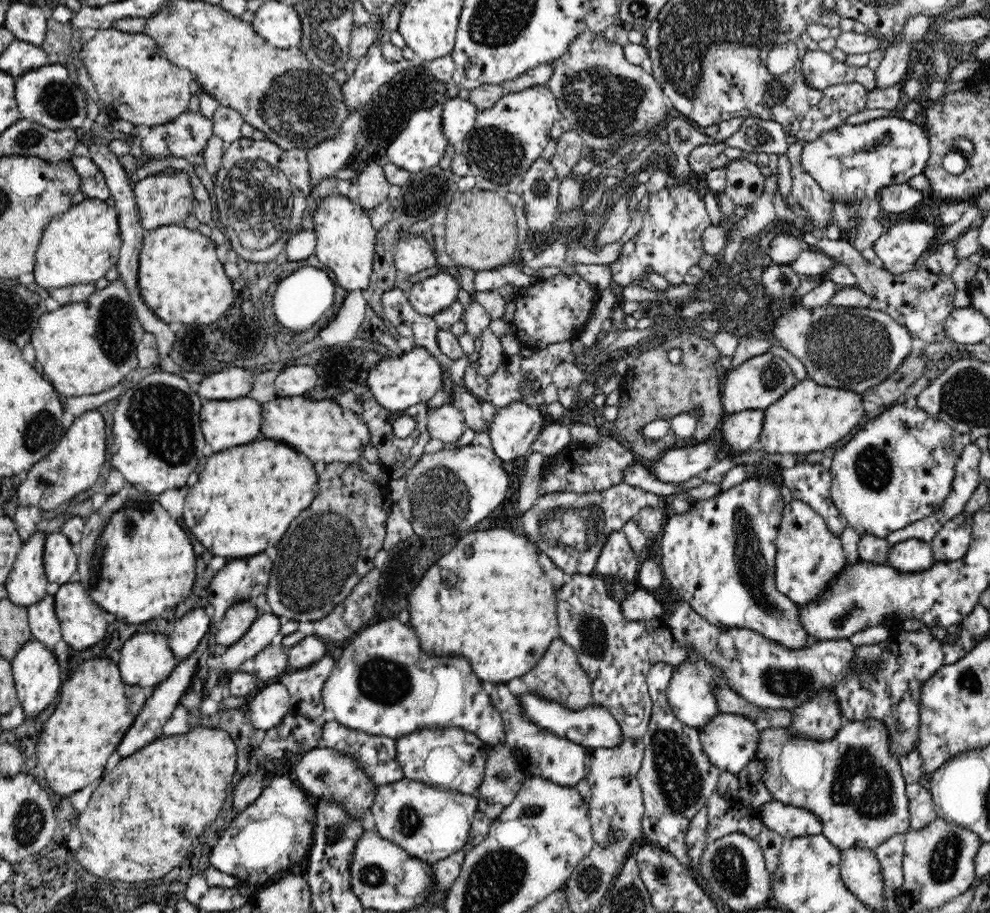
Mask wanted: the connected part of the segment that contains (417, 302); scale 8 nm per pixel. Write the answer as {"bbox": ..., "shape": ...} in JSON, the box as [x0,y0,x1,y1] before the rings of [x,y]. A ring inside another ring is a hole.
{"bbox":[407,271,460,317],"shape":[[[440,271],[432,277],[414,283],[407,292],[410,304],[421,315],[433,317],[458,300],[460,283],[452,272]]]}

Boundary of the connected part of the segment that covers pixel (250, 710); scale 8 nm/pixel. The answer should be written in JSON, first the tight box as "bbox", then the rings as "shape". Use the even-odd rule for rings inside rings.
{"bbox":[244,681,291,730],"shape":[[[271,681],[258,690],[244,709],[255,729],[269,730],[280,725],[291,707],[290,695],[286,687]]]}

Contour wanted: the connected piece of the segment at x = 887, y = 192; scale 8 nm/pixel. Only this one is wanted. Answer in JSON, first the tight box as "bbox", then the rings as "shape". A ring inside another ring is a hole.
{"bbox":[876,183,924,214],"shape":[[[908,183],[888,184],[876,192],[876,198],[882,209],[899,214],[914,208],[924,198],[924,194],[921,190],[910,187]]]}

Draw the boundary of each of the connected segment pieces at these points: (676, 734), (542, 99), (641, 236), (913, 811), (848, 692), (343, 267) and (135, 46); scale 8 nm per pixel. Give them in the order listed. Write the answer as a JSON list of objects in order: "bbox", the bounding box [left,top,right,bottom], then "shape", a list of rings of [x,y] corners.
[{"bbox":[637,663,722,870],"shape":[[[656,663],[646,676],[648,694],[654,700],[654,706],[648,729],[642,737],[645,751],[637,774],[645,806],[641,824],[645,840],[673,854],[686,869],[690,870],[694,867],[694,861],[688,856],[686,832],[694,815],[707,806],[710,795],[717,790],[722,770],[714,766],[705,755],[699,739],[700,731],[686,726],[670,712],[669,702],[666,702],[666,688],[670,676],[672,668],[668,663]]]},{"bbox":[459,85,563,185],"shape":[[[546,85],[532,86],[519,92],[506,93],[496,104],[479,111],[475,125],[459,146],[460,152],[466,156],[470,173],[477,180],[486,178],[494,184],[510,185],[522,179],[525,172],[540,159],[544,148],[551,139],[551,128],[563,114],[558,108],[556,98]]]},{"bbox":[608,182,712,286],"shape":[[[688,182],[664,187],[660,192],[651,195],[643,215],[642,229],[620,245],[617,259],[608,264],[611,280],[620,286],[628,286],[655,272],[664,276],[668,282],[680,285],[688,270],[698,265],[698,261],[704,256],[702,236],[704,230],[710,226],[712,221],[706,212],[704,198],[700,197],[696,187]]]},{"bbox":[905,783,937,830],"shape":[[[914,783],[905,786],[908,797],[908,815],[910,815],[910,828],[920,830],[926,828],[933,820],[937,819],[935,804],[927,785]]]},{"bbox":[834,630,974,758],"shape":[[[899,630],[894,634],[880,642],[870,646],[861,646],[855,648],[855,664],[859,670],[866,672],[862,666],[872,664],[872,662],[881,662],[881,671],[875,675],[872,673],[862,673],[861,675],[848,675],[834,690],[836,699],[838,699],[838,707],[844,722],[847,721],[863,721],[874,719],[882,722],[886,726],[886,731],[890,735],[889,751],[894,754],[894,757],[899,758],[902,755],[908,754],[917,748],[919,741],[919,726],[920,720],[920,706],[921,706],[921,690],[922,685],[943,666],[954,664],[954,661],[960,660],[966,656],[967,652],[973,649],[974,644],[972,639],[966,636],[964,632],[964,644],[955,641],[945,640],[940,633],[933,630],[919,630],[919,631],[906,631]]]},{"bbox":[313,194,377,292],"shape":[[[333,194],[318,204],[313,222],[316,225],[315,255],[318,260],[336,274],[340,286],[348,292],[367,290],[373,273],[374,243],[377,236],[368,211],[362,208],[359,200],[353,202],[348,197]]]},{"bbox":[79,26,193,127],"shape":[[[112,26],[98,29],[92,39],[82,44],[79,58],[96,87],[99,102],[112,119],[128,120],[135,125],[144,124],[153,127],[172,122],[187,111],[188,101],[192,97],[190,82],[193,78],[190,71],[172,64],[163,55],[163,50],[157,46],[155,40],[143,32],[122,32]]]}]

